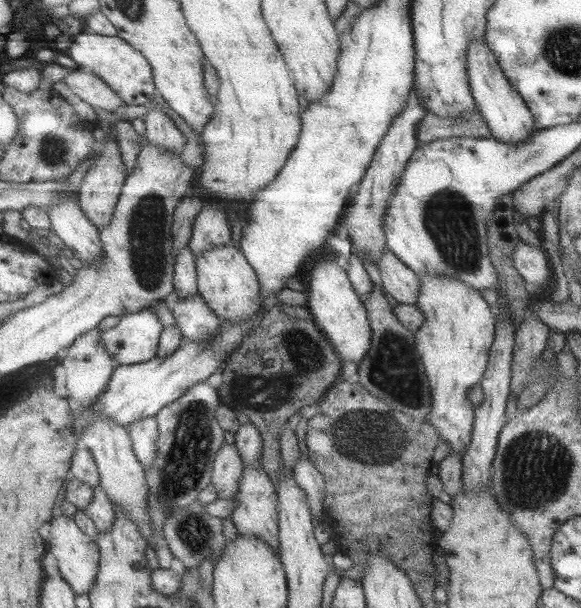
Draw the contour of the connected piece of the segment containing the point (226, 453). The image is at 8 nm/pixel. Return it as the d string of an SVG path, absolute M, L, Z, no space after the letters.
M225 443L220 448L213 477L213 484L218 488L220 498L232 499L237 494L244 470L238 448L234 443Z

